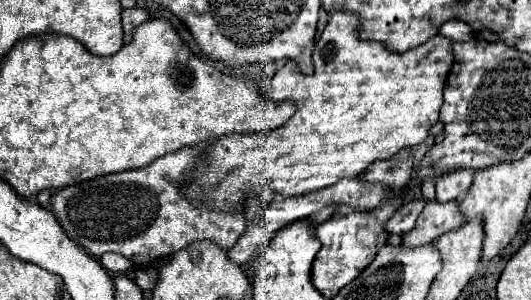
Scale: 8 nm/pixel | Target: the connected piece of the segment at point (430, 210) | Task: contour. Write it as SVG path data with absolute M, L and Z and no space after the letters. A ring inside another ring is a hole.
M429 201L425 209L421 211L413 231L403 235L403 245L413 247L413 245L423 245L431 243L435 237L449 229L457 229L465 221L465 215L459 209L459 201Z

